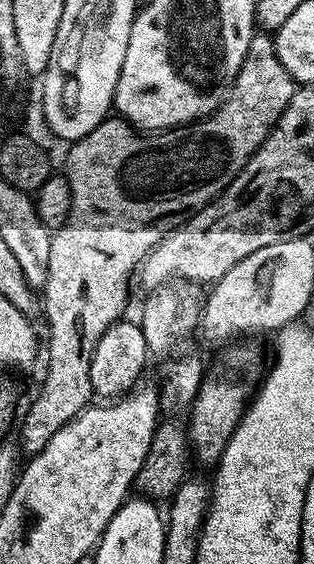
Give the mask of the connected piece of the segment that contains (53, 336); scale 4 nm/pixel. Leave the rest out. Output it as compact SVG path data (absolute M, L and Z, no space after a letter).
M258 31L248 43L244 63L240 63L240 71L236 75L233 85L230 86L229 93L218 105L218 109L209 113L207 117L200 121L194 121L190 125L177 125L175 129L139 131L130 122L123 121L121 117L110 115L92 131L88 131L88 135L84 135L79 141L75 141L69 146L70 154L66 157L64 175L68 179L72 191L72 207L69 215L66 216L66 222L59 229L53 230L50 238L50 250L48 251L48 279L46 286L40 291L44 306L44 322L46 321L47 327L50 328L50 358L46 361L46 378L43 379L42 386L39 387L38 394L35 395L34 402L31 403L30 410L27 411L26 418L22 421L22 445L20 444L20 449L23 454L38 453L48 443L48 439L52 435L56 435L56 431L60 431L60 427L64 427L64 423L68 423L81 409L85 409L87 405L91 404L92 398L95 396L92 387L92 375L90 374L92 351L96 351L96 343L100 343L100 335L104 335L104 331L108 331L110 325L115 325L118 321L123 320L125 313L122 312L125 311L126 300L130 297L129 281L132 281L135 276L138 264L166 238L168 230L177 226L180 219L197 213L205 205L210 204L222 190L229 187L232 179L236 179L239 171L248 164L254 152L261 147L264 139L273 131L274 124L280 119L284 107L288 107L295 88L295 81L288 75L288 71L284 71L284 63L280 63L280 59L276 55L273 36L269 32Z

